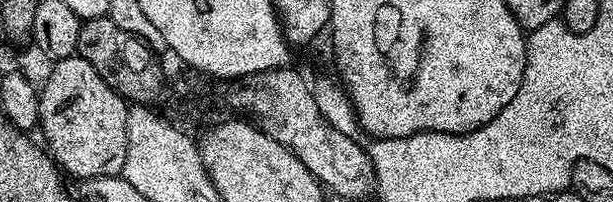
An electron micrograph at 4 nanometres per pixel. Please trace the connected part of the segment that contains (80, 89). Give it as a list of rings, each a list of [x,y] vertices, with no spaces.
[[[79,55],[65,57],[52,66],[54,69],[50,71],[49,78],[42,84],[39,89],[39,115],[41,116],[40,132],[45,132],[44,144],[47,146],[48,152],[54,161],[66,174],[67,172],[73,176],[73,179],[84,179],[87,177],[116,177],[121,173],[123,163],[127,159],[127,115],[129,114],[129,105],[124,97],[121,97],[111,87],[107,87],[107,83],[99,75],[99,71],[95,71],[95,67],[91,67],[91,63],[87,63],[87,59],[83,59]]]

